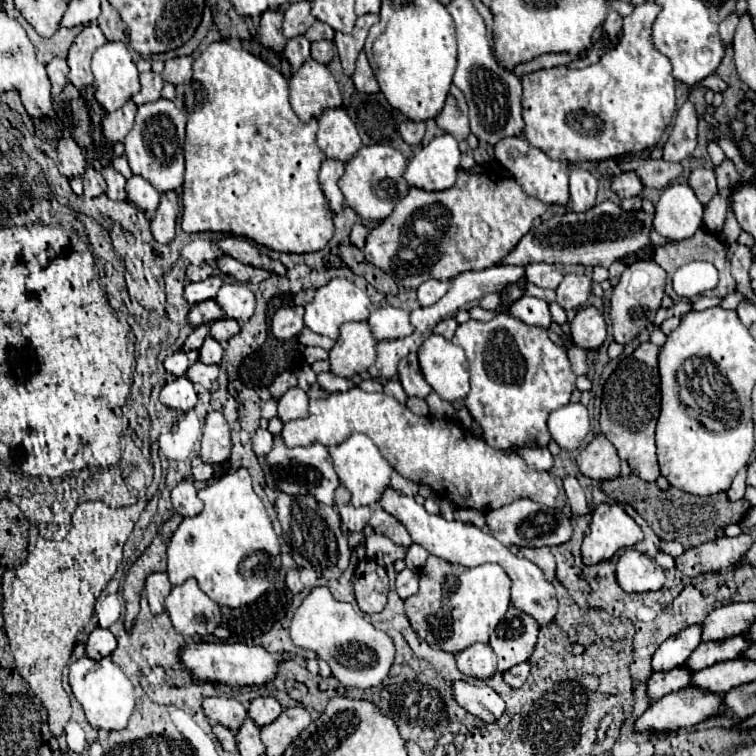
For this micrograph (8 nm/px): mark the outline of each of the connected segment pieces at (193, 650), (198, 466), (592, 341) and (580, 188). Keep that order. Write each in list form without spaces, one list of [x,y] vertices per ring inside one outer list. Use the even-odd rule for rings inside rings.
[[[190,643],[180,653],[186,669],[196,681],[212,681],[226,685],[262,685],[274,679],[276,675],[276,655],[268,653],[264,647],[248,647],[242,643]]]
[[[196,457],[196,459],[192,460],[192,474],[196,481],[206,482],[213,476],[213,468],[212,465],[208,463],[202,463],[202,459],[200,457]]]
[[[594,307],[578,309],[570,321],[570,335],[578,347],[586,351],[598,349],[606,339],[606,323],[600,311]]]
[[[572,169],[570,171],[570,209],[576,213],[588,211],[596,203],[598,179],[588,169]]]

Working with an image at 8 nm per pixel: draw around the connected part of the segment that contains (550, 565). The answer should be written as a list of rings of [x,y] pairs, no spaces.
[[[522,547],[518,555],[530,559],[532,563],[536,563],[544,571],[544,575],[550,583],[556,579],[556,563],[554,563],[554,555],[550,553],[550,547],[538,547],[538,549]]]

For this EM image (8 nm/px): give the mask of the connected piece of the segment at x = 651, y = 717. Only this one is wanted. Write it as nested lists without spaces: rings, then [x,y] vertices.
[[[686,687],[654,701],[634,721],[634,731],[660,733],[660,731],[676,731],[682,727],[692,727],[700,721],[718,715],[720,709],[722,709],[720,695],[696,687]]]

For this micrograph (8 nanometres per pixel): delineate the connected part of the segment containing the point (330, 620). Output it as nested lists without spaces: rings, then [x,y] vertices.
[[[328,587],[312,589],[312,593],[302,601],[290,625],[290,637],[294,645],[310,649],[320,659],[324,659],[330,665],[332,675],[344,687],[368,689],[380,685],[394,661],[394,643],[388,633],[368,623],[362,615],[354,611],[350,603],[334,599]]]

